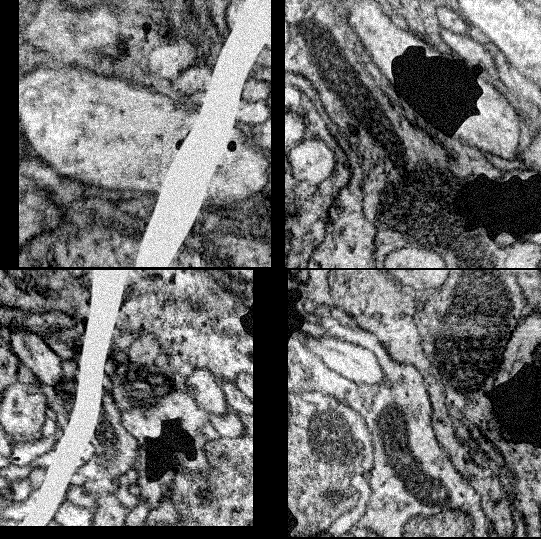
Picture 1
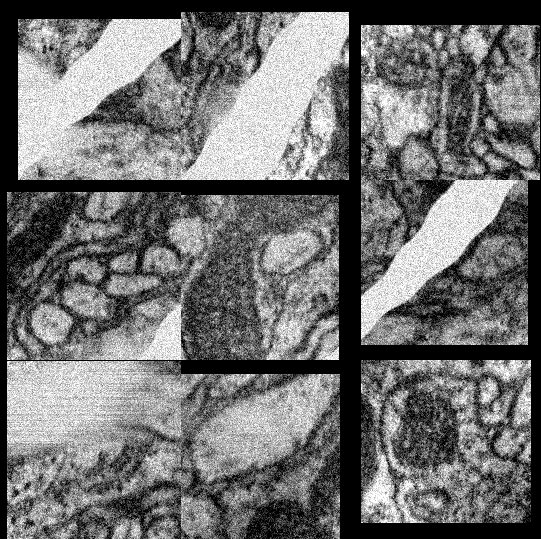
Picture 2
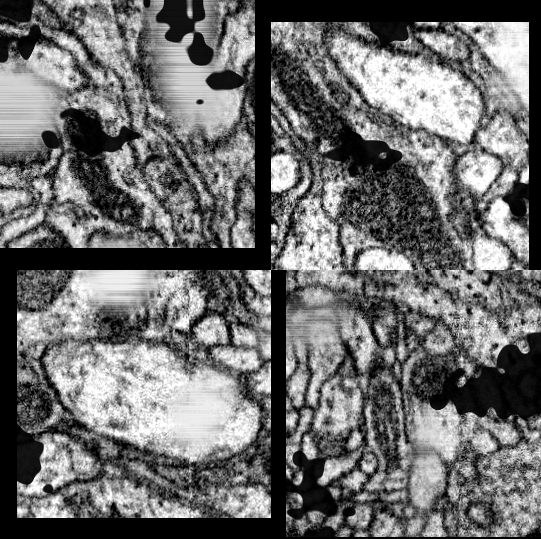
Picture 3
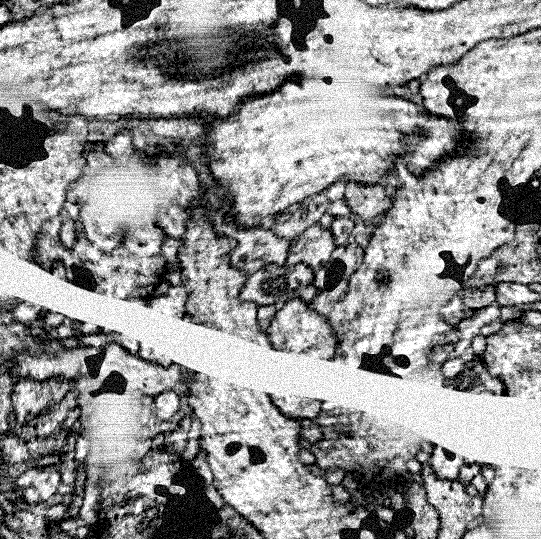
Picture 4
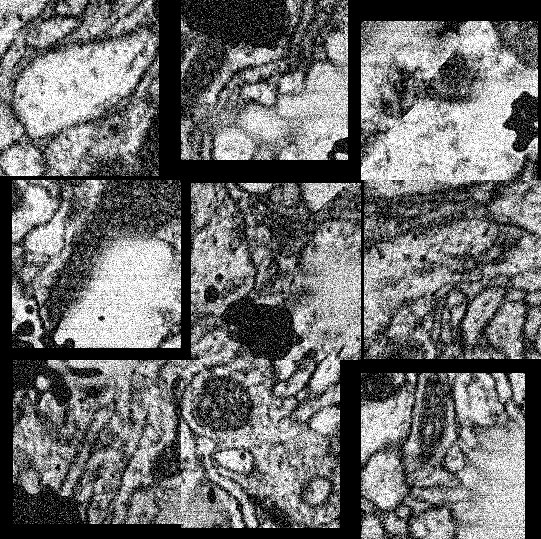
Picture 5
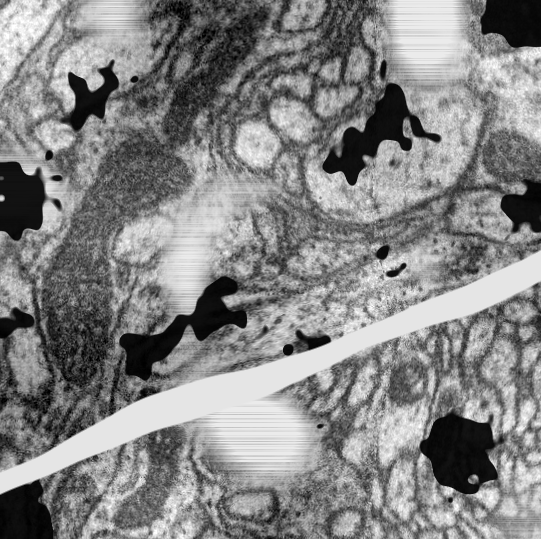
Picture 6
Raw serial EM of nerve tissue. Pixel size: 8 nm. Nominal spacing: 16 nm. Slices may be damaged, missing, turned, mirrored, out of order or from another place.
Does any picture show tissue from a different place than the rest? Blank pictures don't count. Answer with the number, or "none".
4

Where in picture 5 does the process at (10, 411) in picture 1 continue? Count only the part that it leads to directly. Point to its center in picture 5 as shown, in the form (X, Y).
(474, 392)

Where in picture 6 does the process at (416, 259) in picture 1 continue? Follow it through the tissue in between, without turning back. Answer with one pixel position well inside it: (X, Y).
(142, 239)

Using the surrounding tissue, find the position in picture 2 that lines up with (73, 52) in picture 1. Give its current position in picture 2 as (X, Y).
(141, 105)

